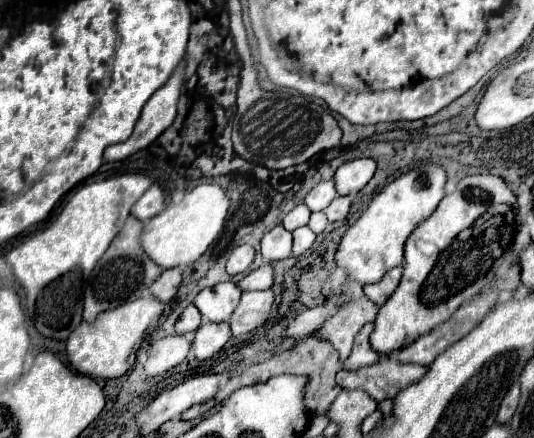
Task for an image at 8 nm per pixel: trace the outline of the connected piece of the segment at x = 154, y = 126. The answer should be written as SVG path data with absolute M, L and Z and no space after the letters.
M186 58L180 62L180 66L176 66L176 74L172 74L172 78L168 78L168 82L160 90L156 90L156 94L148 100L148 104L142 110L140 122L132 132L132 138L128 138L122 144L112 144L106 148L104 152L106 162L124 160L130 154L150 146L174 122L176 104L184 84L184 72L186 72Z

